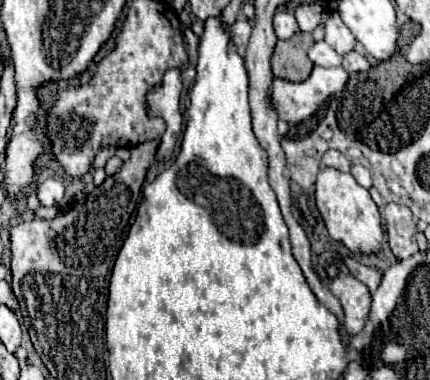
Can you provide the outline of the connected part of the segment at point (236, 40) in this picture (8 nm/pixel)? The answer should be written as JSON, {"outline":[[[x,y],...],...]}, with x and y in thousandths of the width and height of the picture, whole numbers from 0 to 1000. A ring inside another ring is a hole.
{"outline":[[[553,53],[544,68],[540,68],[540,116],[549,121],[549,137],[558,147],[572,142],[572,126],[577,126],[577,105],[581,105],[581,84],[586,84],[586,68],[577,53]]]}

